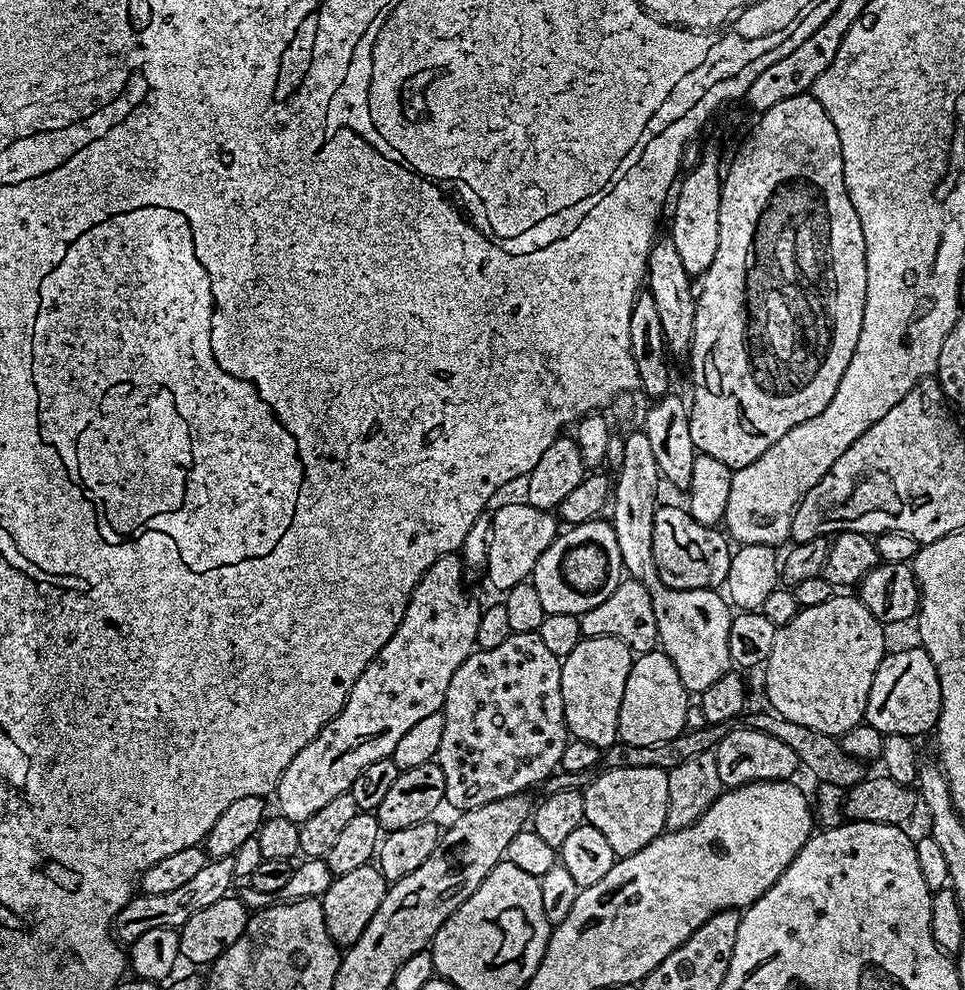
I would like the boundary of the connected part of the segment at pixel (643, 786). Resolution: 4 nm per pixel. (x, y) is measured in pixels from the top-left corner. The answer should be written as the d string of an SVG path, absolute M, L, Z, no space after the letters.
M658 768L638 769L612 769L602 772L598 779L586 789L583 789L586 810L584 819L603 834L606 842L610 842L610 850L614 850L617 858L638 854L642 846L654 842L665 831L666 822L666 798L668 797L667 771Z

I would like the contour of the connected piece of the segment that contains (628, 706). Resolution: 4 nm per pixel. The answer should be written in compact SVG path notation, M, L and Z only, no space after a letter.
M664 651L641 652L633 659L630 674L626 678L626 690L622 690L622 706L618 710L619 739L632 746L654 746L666 742L685 731L686 712L690 707L690 693L684 688L674 662Z

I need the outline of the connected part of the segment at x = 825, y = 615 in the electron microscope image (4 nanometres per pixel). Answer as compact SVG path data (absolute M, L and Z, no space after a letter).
M834 594L826 602L818 602L818 606L801 608L794 618L790 618L790 622L786 622L786 626L776 629L774 650L770 650L770 658L762 668L762 673L764 672L764 692L768 695L769 705L767 704L767 707L773 713L781 716L782 719L789 719L790 722L796 722L801 726L810 727L811 730L822 731L826 735L835 738L843 737L845 733L851 731L852 728L858 727L864 720L866 698L870 698L870 686L874 682L874 674L886 654L886 647L884 648L885 625L880 624L878 618L874 618L874 614L870 614L870 610L866 610L866 606L859 598L855 595L848 595L852 594Z

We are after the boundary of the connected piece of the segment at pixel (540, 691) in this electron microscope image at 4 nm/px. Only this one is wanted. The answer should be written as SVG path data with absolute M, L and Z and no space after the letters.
M513 632L511 636L506 638L506 642L500 643L498 646L473 650L466 658L466 662L462 662L462 666L458 666L458 670L454 670L454 678L450 678L450 686L446 690L446 698L444 699L442 742L438 742L435 758L436 765L442 770L442 775L446 777L444 799L447 807L459 810L462 805L469 804L471 808L477 808L507 796L527 793L529 791L527 788L533 787L532 789L535 789L543 784L547 776L551 776L559 769L562 750L570 739L568 723L564 720L564 707L562 706L562 670L560 669L562 660L559 655L556 657L552 653L551 646L542 637L540 632Z

